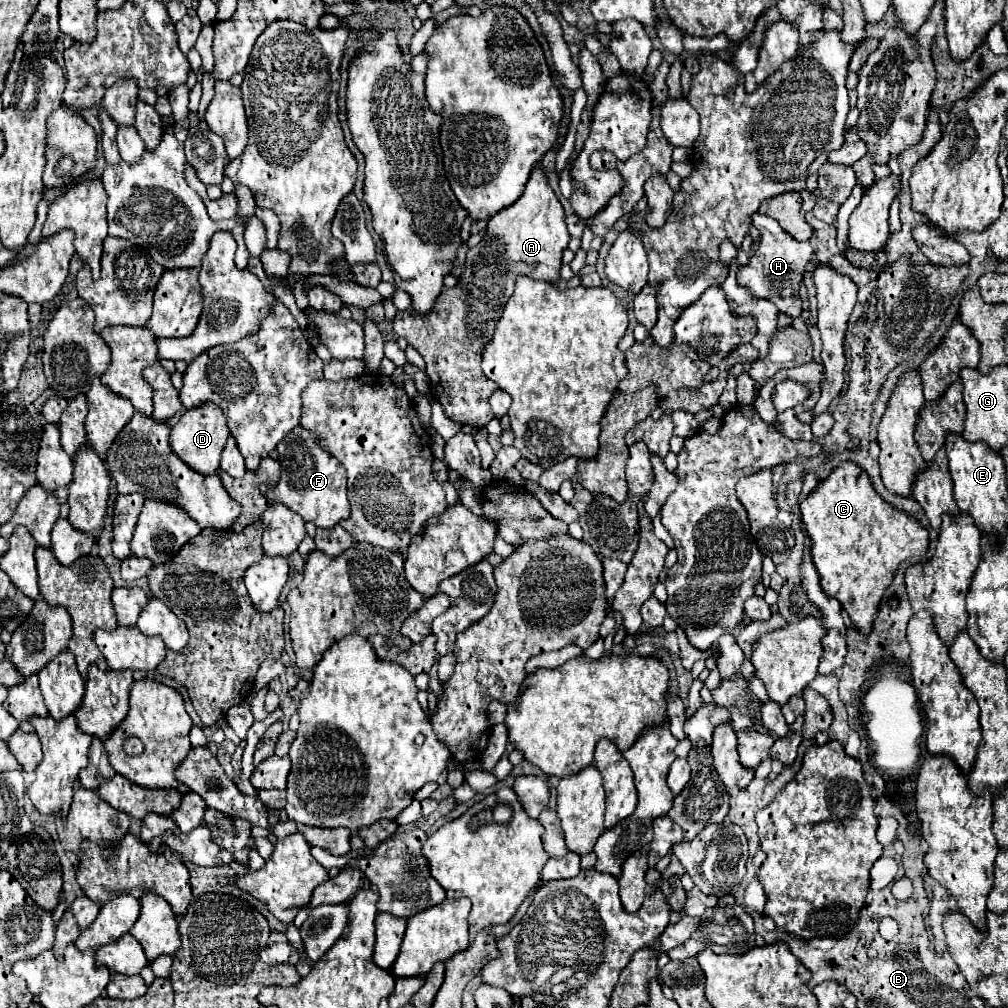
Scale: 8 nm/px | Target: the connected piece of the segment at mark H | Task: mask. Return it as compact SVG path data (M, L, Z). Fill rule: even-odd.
M753 214L753 226L761 230L761 244L749 264L739 268L737 282L739 286L747 288L755 298L771 300L783 314L787 314L789 318L797 318L801 314L801 298L797 292L799 284L803 282L805 266L811 260L813 248L809 242L797 242L787 232L781 232L781 226L769 216Z

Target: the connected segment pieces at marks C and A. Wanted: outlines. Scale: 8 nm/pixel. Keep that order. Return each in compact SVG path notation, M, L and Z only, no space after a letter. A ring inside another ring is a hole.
M851 460L839 464L819 488L803 498L799 508L823 592L841 602L861 634L869 634L879 602L891 586L897 568L905 560L927 554L927 530L913 516L883 502L869 476Z
M537 166L521 198L489 220L487 236L467 250L465 270L457 286L443 288L431 312L397 312L393 320L395 336L403 336L425 360L433 394L447 416L463 426L487 426L495 418L489 396L497 390L481 370L483 348L495 334L495 324L513 294L517 276L529 276L549 284L559 282L563 252L571 236L565 226L563 206L549 188L543 170Z

